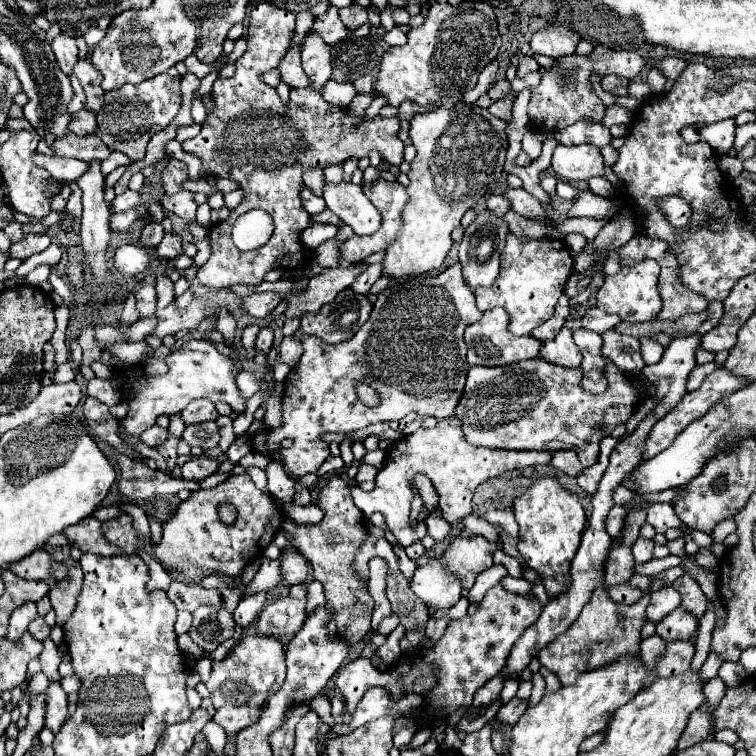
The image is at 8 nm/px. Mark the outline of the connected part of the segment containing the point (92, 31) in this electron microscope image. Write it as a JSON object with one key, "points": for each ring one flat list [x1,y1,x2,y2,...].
{"points":[[88,28,86,32,84,32,84,40,86,40,86,44,88,44,88,48,92,50,102,38,104,38,104,30,100,30,100,28]]}

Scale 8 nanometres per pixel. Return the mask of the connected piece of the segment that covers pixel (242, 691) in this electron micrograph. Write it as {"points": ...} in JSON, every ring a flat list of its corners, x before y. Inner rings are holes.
{"points":[[244,636,232,652,222,661,212,662,212,674,206,688,212,694,212,704,216,708,214,722,220,724,228,734,240,732,258,720,262,706,268,702,270,694,280,690,286,676,284,648,272,636]]}

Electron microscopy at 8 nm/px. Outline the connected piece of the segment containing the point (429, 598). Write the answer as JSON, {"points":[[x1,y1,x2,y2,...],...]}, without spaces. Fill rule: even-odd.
{"points":[[437,556,430,563,418,566,410,582,412,592,432,608,452,608,461,598,461,583,446,572,443,564,443,556]]}

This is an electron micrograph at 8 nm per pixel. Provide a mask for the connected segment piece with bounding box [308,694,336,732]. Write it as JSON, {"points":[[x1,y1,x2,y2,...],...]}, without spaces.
{"points":[[320,694,320,696,314,696,308,706,310,706,312,712,316,712,316,714,320,716,320,720,322,720,324,724,330,726,332,732,336,732,336,724,334,724,334,720,332,720,332,716,330,716,330,700,328,700,328,698,324,698,322,694]]}

